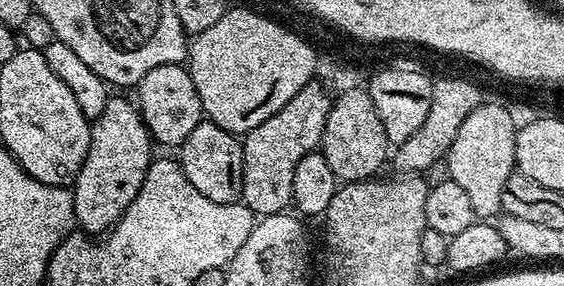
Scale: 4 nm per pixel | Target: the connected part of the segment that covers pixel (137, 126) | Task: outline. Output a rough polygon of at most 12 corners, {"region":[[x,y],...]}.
{"region":[[120,97],[94,118],[71,186],[75,224],[103,235],[134,203],[154,142]]}

